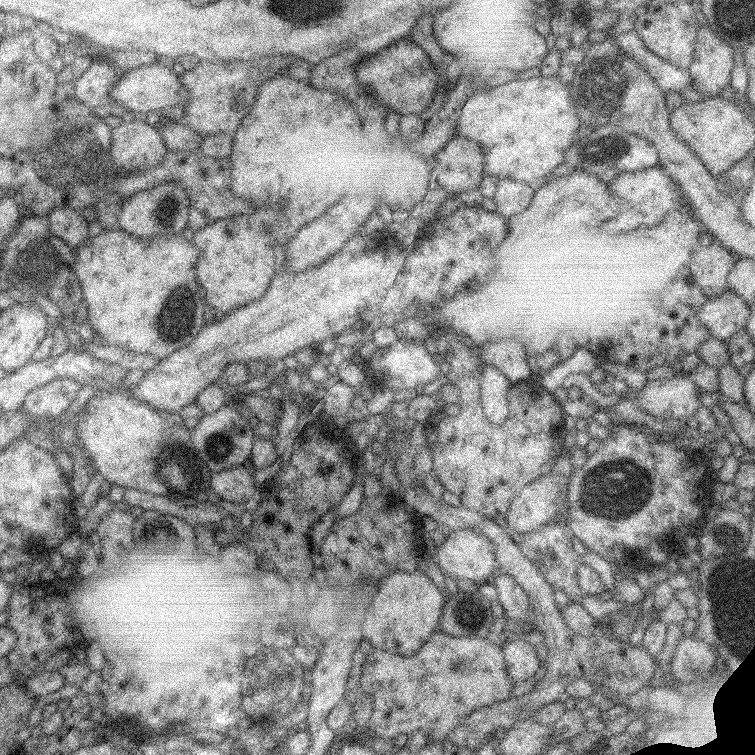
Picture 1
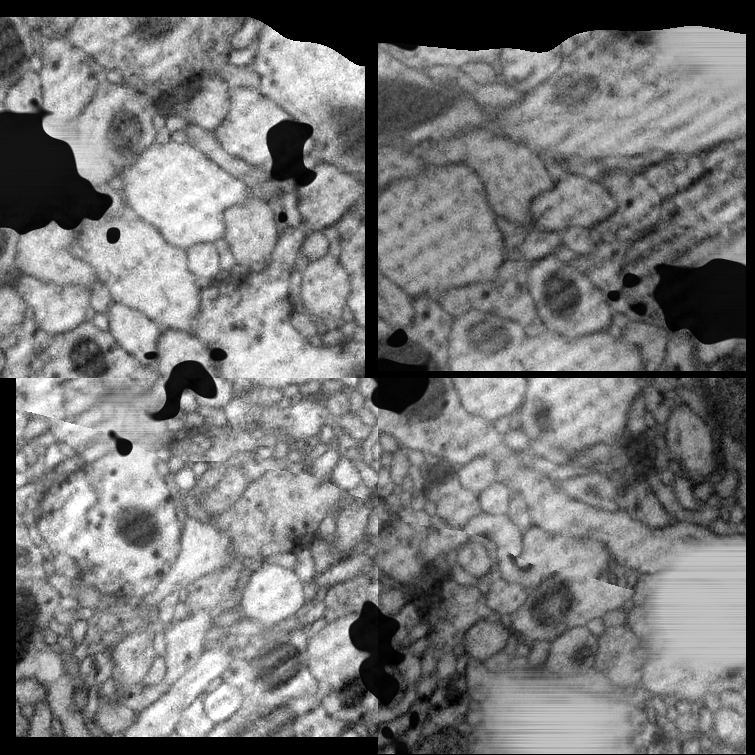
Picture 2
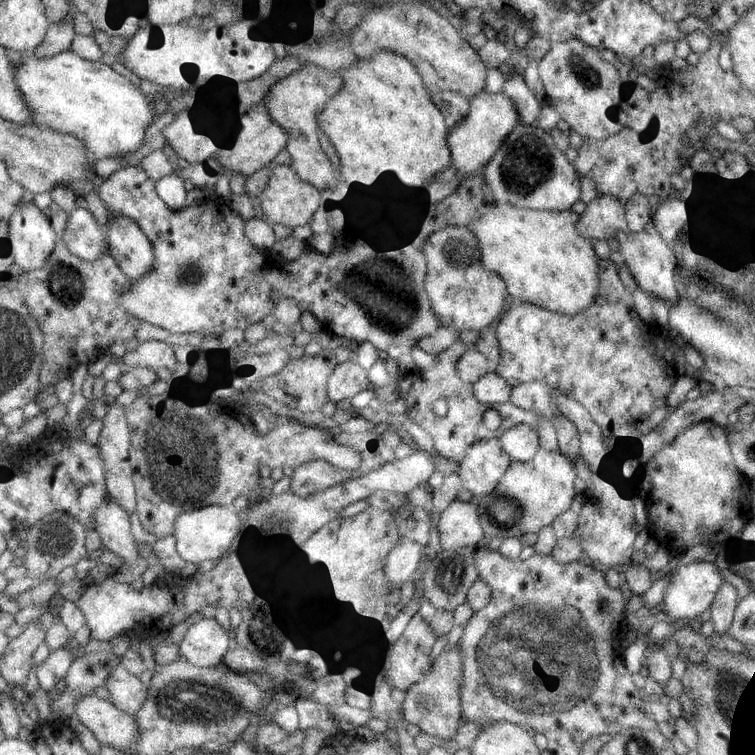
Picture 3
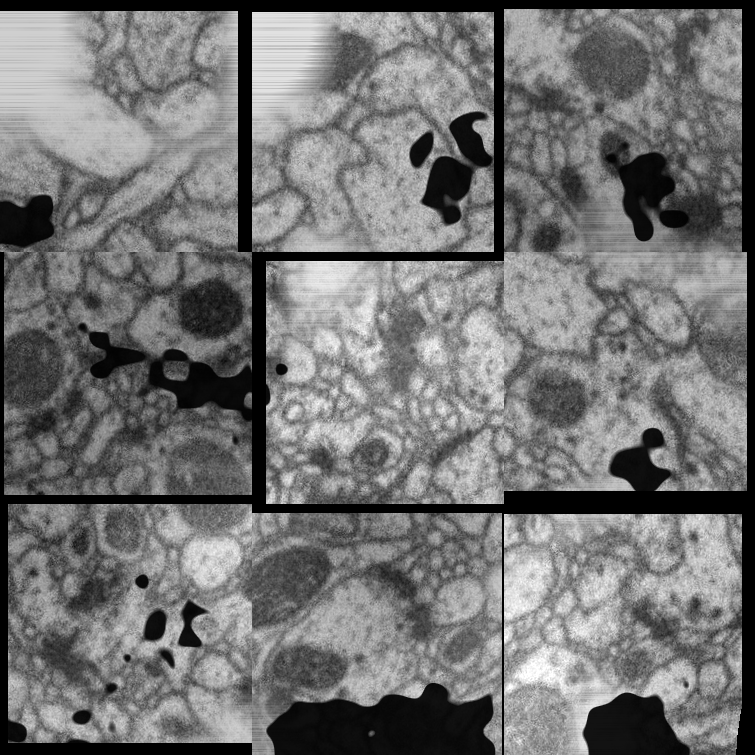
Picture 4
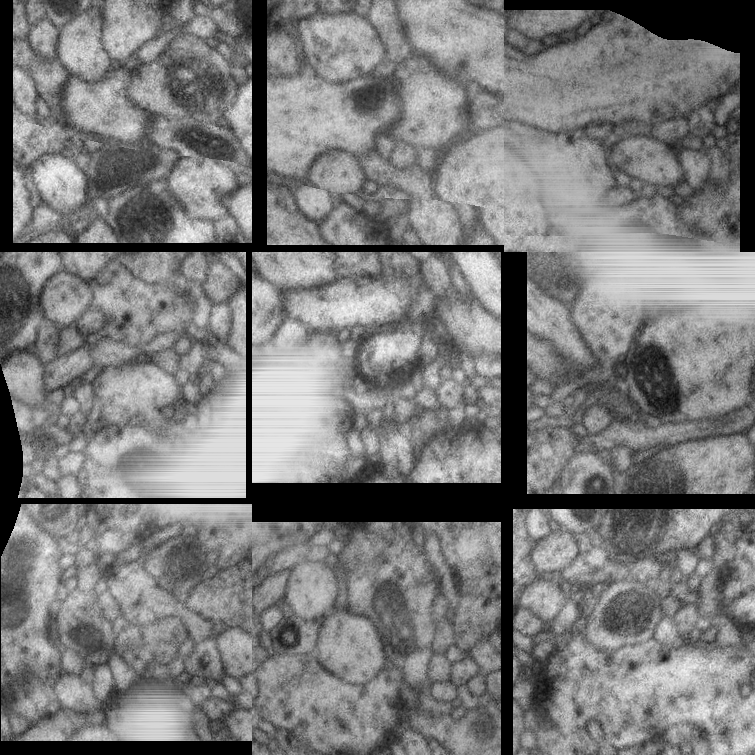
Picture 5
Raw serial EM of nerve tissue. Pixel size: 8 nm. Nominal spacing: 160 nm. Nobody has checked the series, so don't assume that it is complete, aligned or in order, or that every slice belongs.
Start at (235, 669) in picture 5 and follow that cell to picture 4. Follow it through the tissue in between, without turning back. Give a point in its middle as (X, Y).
(213, 672)

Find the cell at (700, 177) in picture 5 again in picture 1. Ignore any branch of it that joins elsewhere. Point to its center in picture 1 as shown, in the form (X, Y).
(92, 89)

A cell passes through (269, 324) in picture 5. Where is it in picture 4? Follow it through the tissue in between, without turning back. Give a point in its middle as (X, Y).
(112, 253)

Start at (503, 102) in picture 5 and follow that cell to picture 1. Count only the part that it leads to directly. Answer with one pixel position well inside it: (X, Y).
(326, 236)

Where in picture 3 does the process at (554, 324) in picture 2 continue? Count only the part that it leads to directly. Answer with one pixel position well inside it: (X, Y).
(527, 171)

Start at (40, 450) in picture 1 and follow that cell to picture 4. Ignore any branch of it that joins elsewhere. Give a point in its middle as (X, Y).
(704, 592)

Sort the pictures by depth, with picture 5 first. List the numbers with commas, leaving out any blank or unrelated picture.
5, 1, 2, 3, 4

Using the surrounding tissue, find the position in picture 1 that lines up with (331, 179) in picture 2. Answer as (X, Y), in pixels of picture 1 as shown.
(411, 72)

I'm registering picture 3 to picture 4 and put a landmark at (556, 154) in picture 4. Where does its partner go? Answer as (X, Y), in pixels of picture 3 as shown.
(522, 73)

